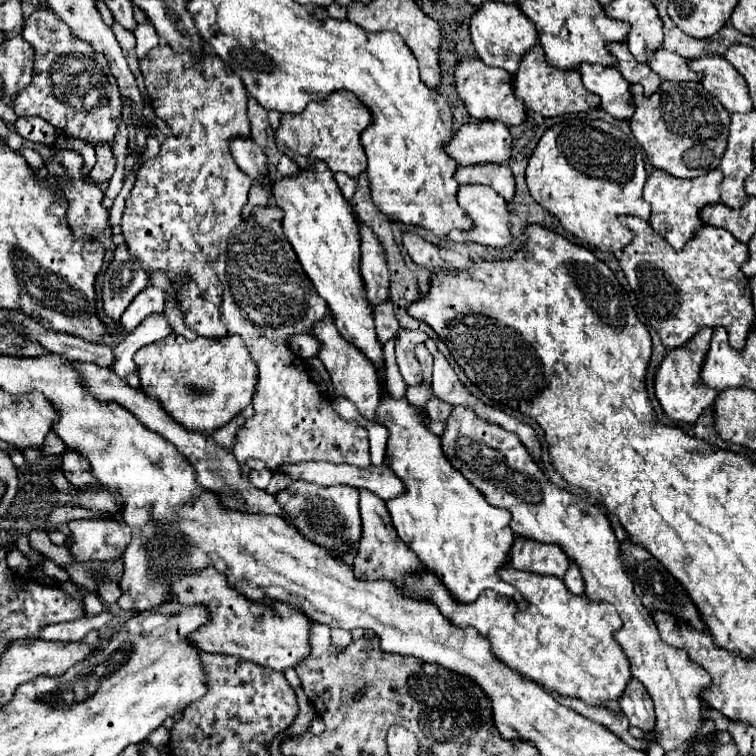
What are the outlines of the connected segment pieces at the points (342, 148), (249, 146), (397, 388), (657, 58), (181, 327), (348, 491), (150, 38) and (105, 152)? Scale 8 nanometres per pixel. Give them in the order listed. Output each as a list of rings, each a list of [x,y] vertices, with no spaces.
[[[336,90],[326,100],[310,102],[300,114],[282,114],[276,130],[276,146],[298,166],[310,168],[314,160],[324,160],[332,172],[344,172],[352,178],[366,170],[366,154],[360,144],[360,132],[370,124],[368,108],[348,90]]]
[[[248,136],[248,138],[234,138],[228,142],[232,158],[236,160],[236,164],[254,180],[254,182],[262,182],[262,178],[268,172],[268,158],[264,156],[264,152],[260,150],[260,146]]]
[[[388,340],[384,344],[384,358],[386,358],[386,390],[392,398],[403,398],[406,394],[406,382],[402,380],[396,358],[394,358],[394,340]]]
[[[664,48],[650,52],[648,66],[664,80],[696,80],[696,82],[700,82],[700,74],[692,72],[682,56],[668,52]]]
[[[170,291],[166,292],[167,300],[164,315],[166,316],[170,326],[174,328],[174,332],[178,332],[178,334],[182,334],[182,336],[186,336],[186,338],[190,338],[190,340],[198,338],[198,334],[196,334],[192,328],[188,328],[188,326],[184,324],[184,315],[179,310],[173,295]]]
[[[294,480],[288,488],[278,492],[276,502],[284,510],[286,524],[292,524],[304,538],[310,542],[324,546],[328,550],[336,550],[340,546],[356,546],[362,538],[362,520],[360,520],[360,508],[358,498],[360,492],[352,486],[318,486],[304,480]]]
[[[136,24],[134,36],[136,36],[136,54],[138,54],[138,58],[146,56],[148,50],[152,50],[154,46],[160,44],[160,36],[158,36],[156,28],[152,28],[152,24]]]
[[[96,144],[96,166],[90,170],[88,178],[94,184],[106,184],[114,174],[114,154],[108,144]]]

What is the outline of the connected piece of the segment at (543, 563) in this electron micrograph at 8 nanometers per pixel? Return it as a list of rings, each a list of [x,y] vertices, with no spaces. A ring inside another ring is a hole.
[[[516,538],[516,544],[510,552],[510,564],[516,570],[526,570],[534,574],[552,574],[562,578],[570,568],[570,558],[560,546],[540,544],[524,538]]]

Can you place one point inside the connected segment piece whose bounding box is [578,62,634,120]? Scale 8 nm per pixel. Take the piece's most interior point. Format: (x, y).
(606, 81)

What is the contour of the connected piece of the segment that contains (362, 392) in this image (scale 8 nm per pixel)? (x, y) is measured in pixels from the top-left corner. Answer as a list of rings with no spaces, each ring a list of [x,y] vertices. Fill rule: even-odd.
[[[330,314],[320,324],[316,324],[312,334],[322,342],[318,358],[324,362],[324,366],[326,366],[330,378],[332,378],[334,394],[350,400],[358,408],[362,418],[366,418],[370,422],[376,420],[376,410],[378,410],[380,400],[382,400],[382,388],[380,388],[380,380],[376,376],[374,364],[356,346],[352,346],[350,342],[346,342],[340,336],[340,332],[336,328],[336,322],[334,322],[334,318]]]

